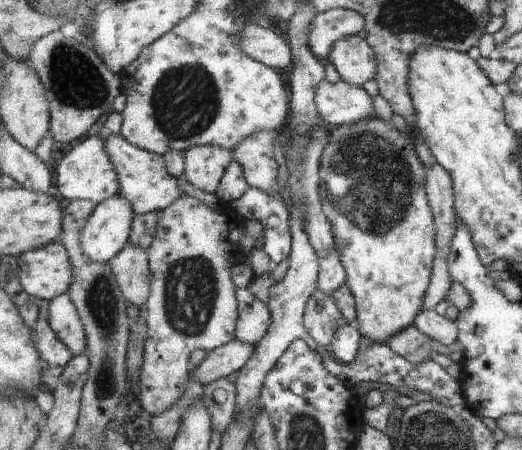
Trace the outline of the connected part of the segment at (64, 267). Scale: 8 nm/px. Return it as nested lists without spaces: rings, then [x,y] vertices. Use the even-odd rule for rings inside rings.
[[[61,240],[16,259],[20,260],[21,283],[31,295],[53,301],[69,293],[73,283],[72,260]]]

